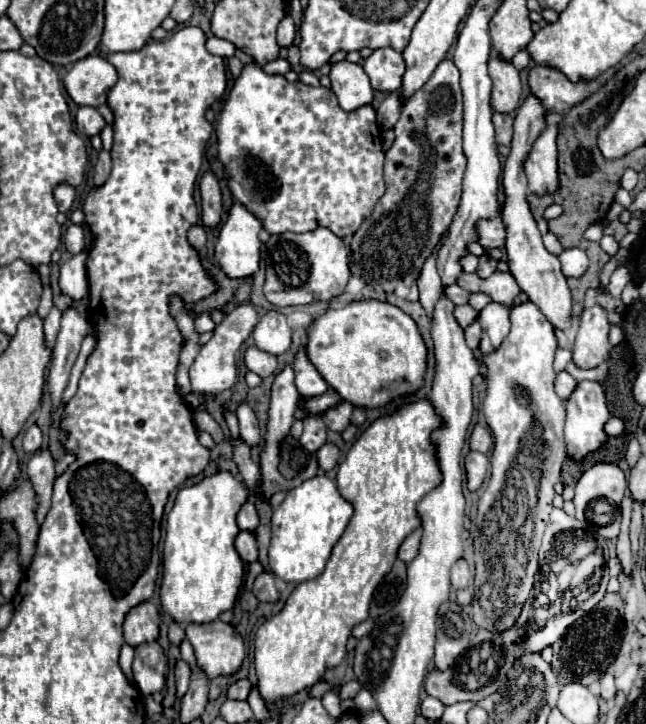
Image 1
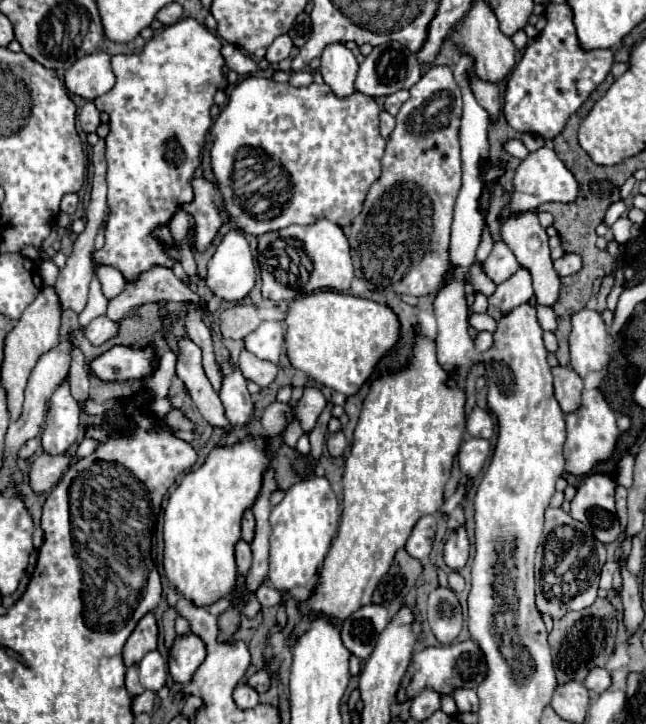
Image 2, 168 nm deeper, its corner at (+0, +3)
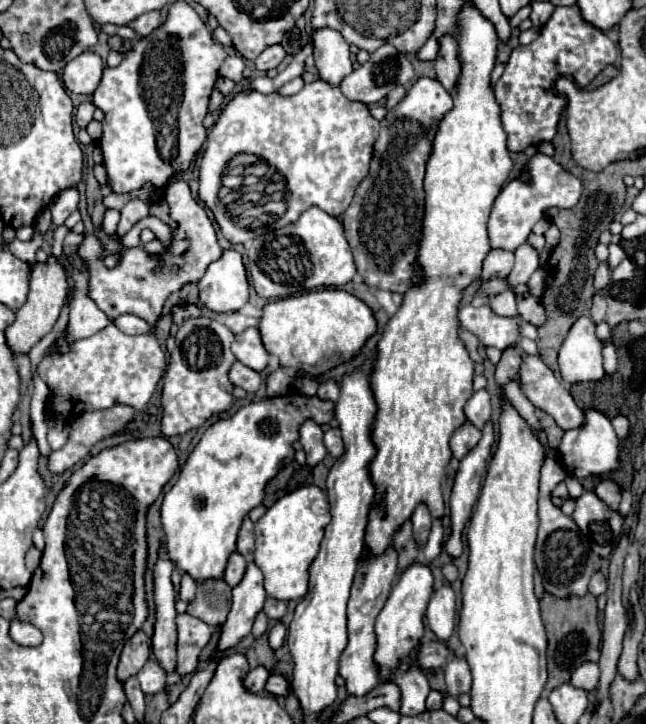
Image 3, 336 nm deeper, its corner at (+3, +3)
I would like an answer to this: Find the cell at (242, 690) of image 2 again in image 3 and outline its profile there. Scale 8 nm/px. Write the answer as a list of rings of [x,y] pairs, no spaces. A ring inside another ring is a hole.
[[[258,665],[256,669],[252,669],[246,677],[246,689],[250,689],[252,693],[262,693],[264,691],[264,683],[268,681],[268,675],[270,675],[270,669]]]

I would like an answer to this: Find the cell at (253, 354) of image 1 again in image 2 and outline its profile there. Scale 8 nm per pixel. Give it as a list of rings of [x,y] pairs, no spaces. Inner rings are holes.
[[[243,349],[239,355],[239,369],[245,375],[245,379],[255,381],[259,387],[267,387],[277,375],[275,363],[267,363],[267,361],[251,355],[247,349]]]

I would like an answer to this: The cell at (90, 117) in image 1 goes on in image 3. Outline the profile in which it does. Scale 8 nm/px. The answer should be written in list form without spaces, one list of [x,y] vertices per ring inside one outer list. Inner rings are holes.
[[[80,103],[80,107],[76,109],[76,123],[78,123],[78,127],[86,127],[90,121],[92,121],[92,113],[94,113],[94,103]]]

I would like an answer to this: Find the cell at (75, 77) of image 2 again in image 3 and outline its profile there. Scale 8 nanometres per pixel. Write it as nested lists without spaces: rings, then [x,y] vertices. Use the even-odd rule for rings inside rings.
[[[86,51],[84,55],[78,55],[64,67],[62,79],[66,89],[70,89],[72,93],[88,95],[94,93],[94,89],[98,87],[102,79],[102,71],[104,71],[102,59],[96,53]]]

